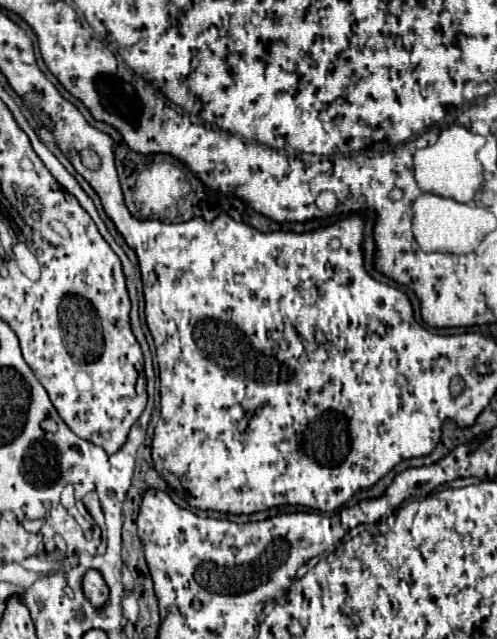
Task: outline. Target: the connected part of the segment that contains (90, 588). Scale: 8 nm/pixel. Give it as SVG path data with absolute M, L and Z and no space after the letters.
M96 569L86 571L86 575L84 575L84 579L82 579L82 589L84 589L86 599L88 599L94 607L102 607L102 605L108 601L106 581L102 579L100 571L96 571Z

